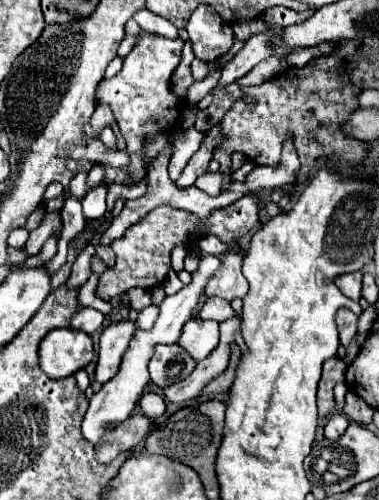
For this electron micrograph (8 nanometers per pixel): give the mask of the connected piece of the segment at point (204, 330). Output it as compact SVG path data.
M192 319L184 325L184 331L178 339L178 343L190 351L190 355L196 361L202 361L204 357L210 355L210 351L218 343L218 321L202 321L202 319Z

